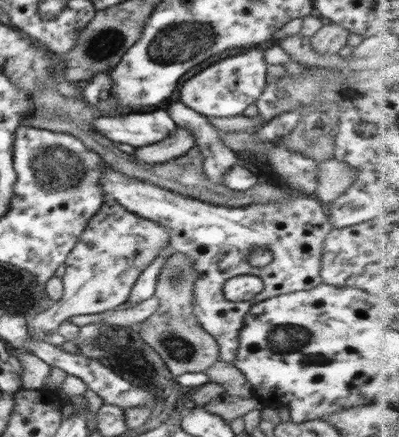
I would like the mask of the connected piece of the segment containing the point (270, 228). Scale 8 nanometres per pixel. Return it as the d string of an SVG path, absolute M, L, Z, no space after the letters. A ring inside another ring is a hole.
M102 161L102 164L104 165L104 173L103 178L99 180L99 185L101 185L106 197L118 201L131 213L166 227L169 245L174 248L174 251L186 255L192 261L194 271L200 275L195 280L193 288L193 311L205 333L217 340L220 347L219 360L232 363L235 359L239 347L238 337L241 327L243 327L243 318L253 304L286 293L307 291L322 283L320 273L324 241L333 227L328 220L326 206L313 195L292 193L288 195L288 199L284 199L281 203L254 203L247 207L216 206L207 203L205 199L193 199L153 184L144 183L141 180L129 178L129 176L123 176L123 173L115 171L108 163ZM259 248L269 250L273 254L274 261L269 265L255 268L250 265L249 258L250 253ZM249 274L262 279L265 289L258 293L255 299L243 303L225 299L223 284L232 277Z

